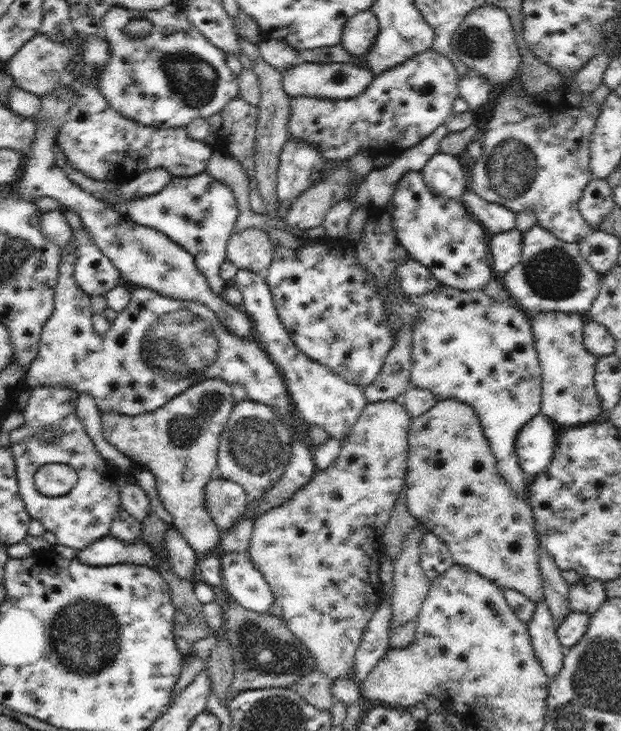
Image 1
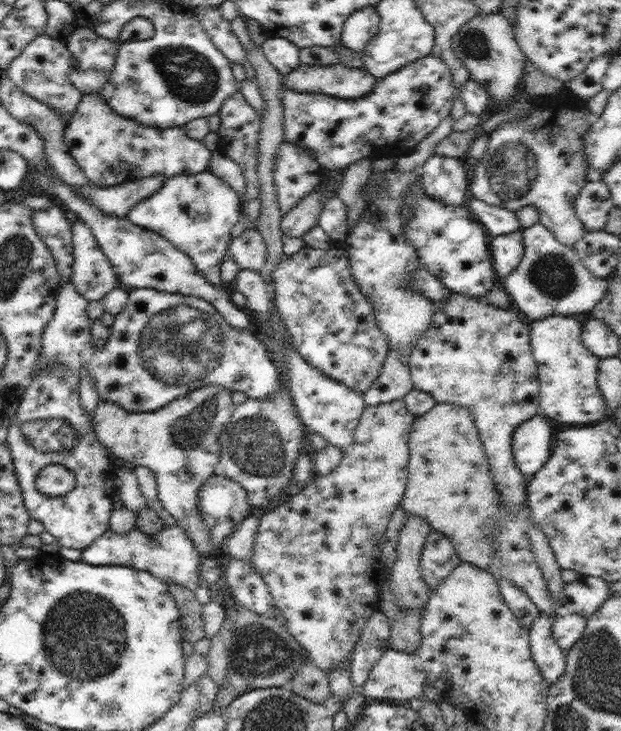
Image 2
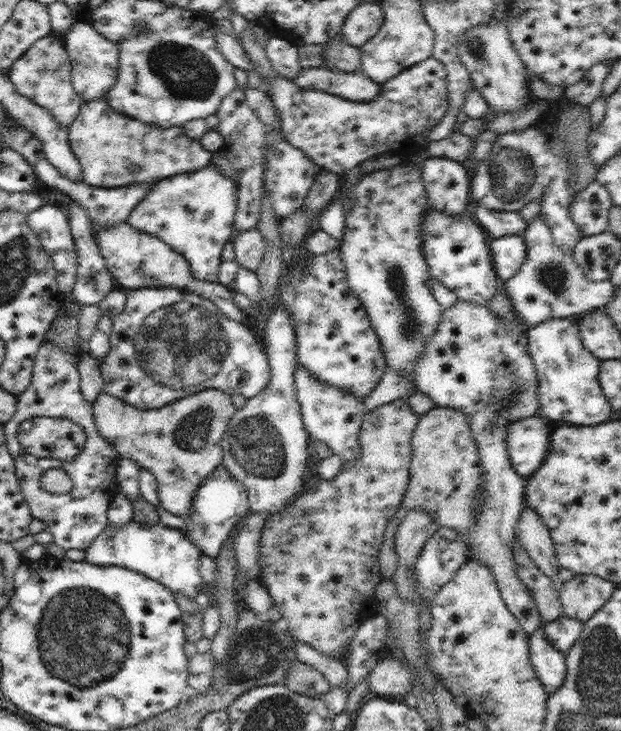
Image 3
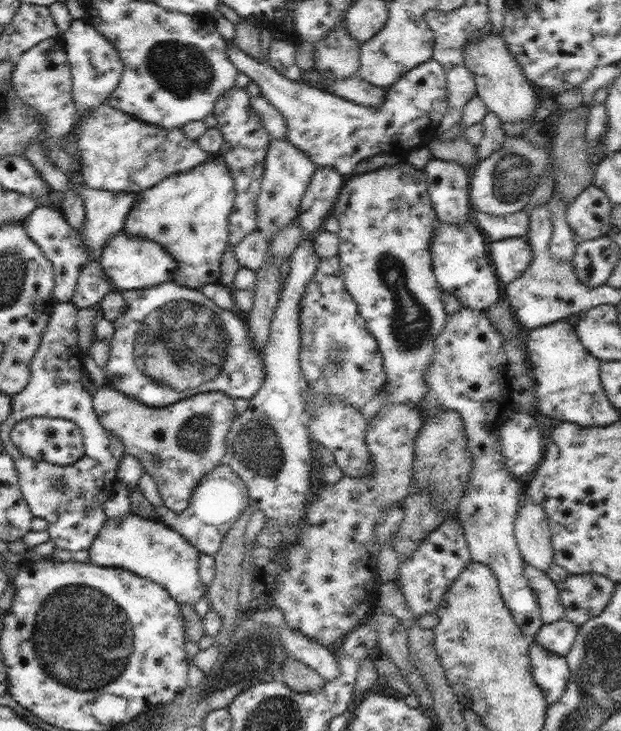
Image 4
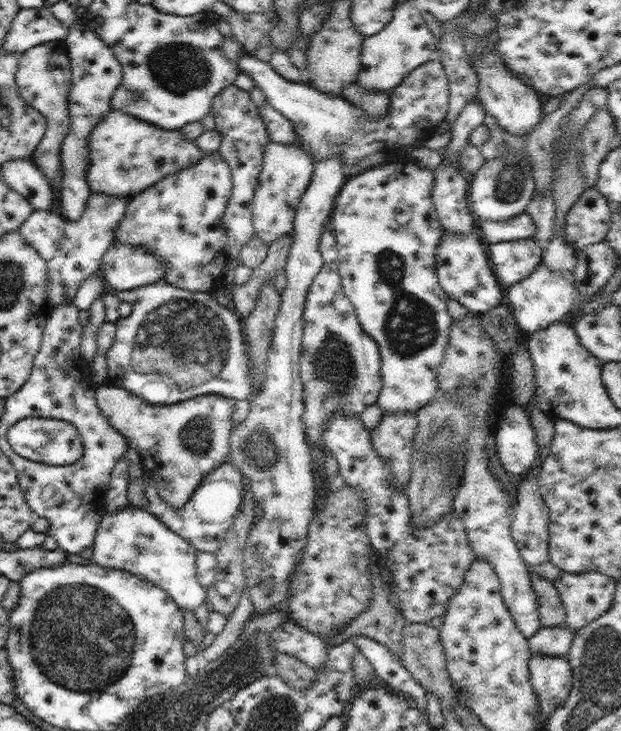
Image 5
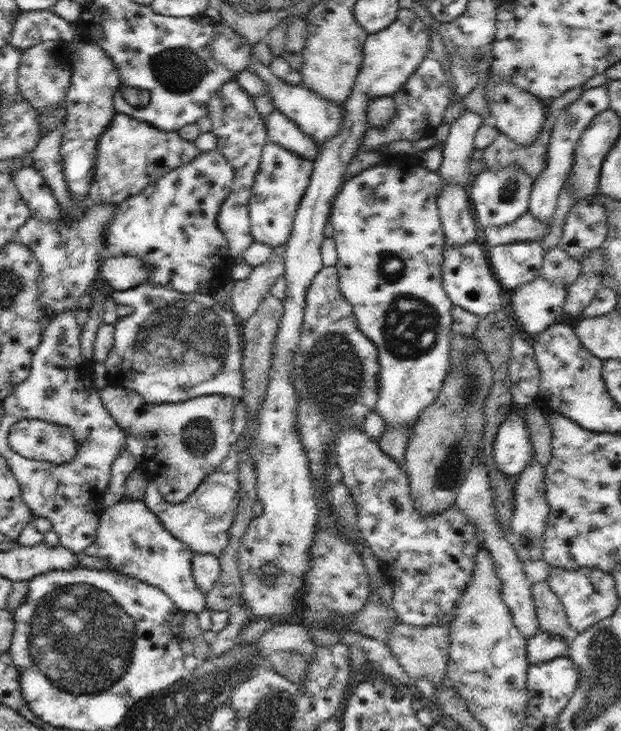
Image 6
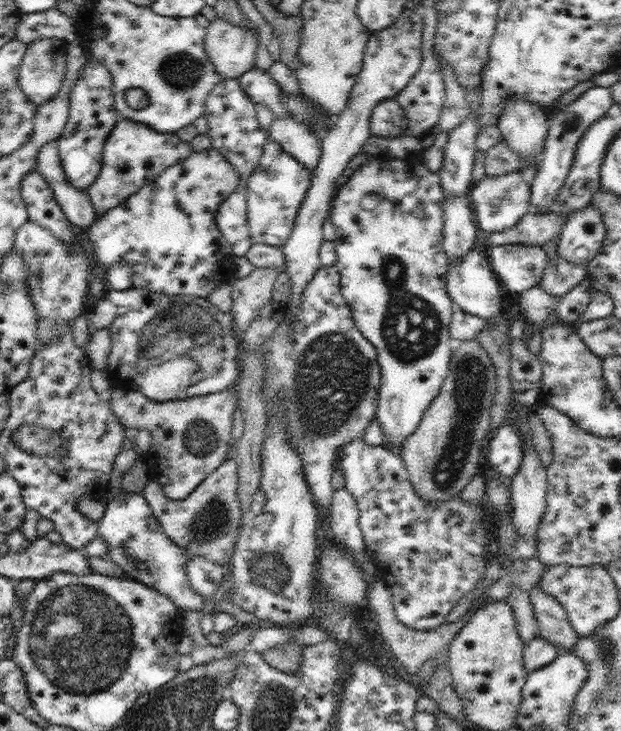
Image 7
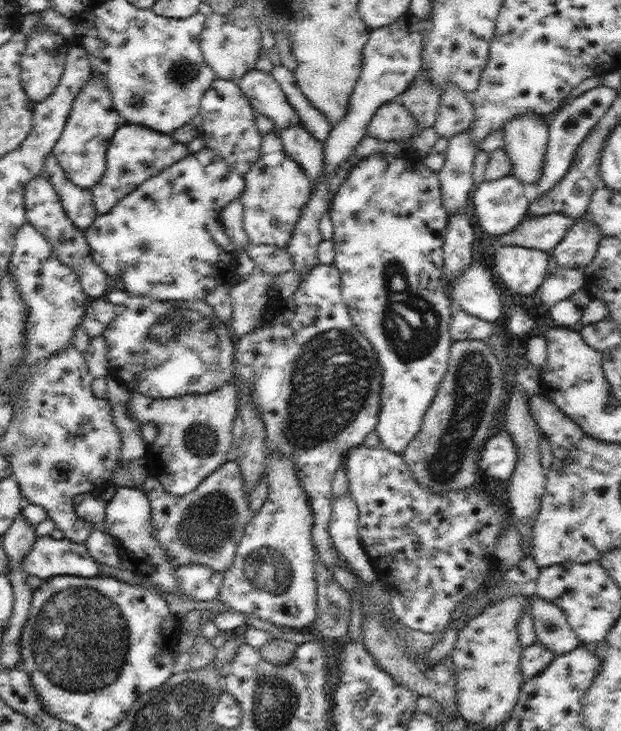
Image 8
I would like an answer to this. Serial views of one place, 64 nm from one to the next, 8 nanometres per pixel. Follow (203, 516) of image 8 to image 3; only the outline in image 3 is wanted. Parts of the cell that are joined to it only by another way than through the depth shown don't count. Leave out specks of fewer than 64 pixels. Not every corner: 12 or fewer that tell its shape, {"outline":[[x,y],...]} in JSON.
{"outline":[[222,466],[202,481],[188,520],[161,506],[156,479],[139,492],[162,524],[184,530],[216,560],[251,508]]}

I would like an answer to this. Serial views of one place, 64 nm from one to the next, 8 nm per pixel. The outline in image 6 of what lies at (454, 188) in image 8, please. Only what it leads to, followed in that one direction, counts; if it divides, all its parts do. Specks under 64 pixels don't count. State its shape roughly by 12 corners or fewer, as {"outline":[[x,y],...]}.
{"outline":[[464,104],[450,125],[438,170],[443,183],[466,185],[480,126]]}

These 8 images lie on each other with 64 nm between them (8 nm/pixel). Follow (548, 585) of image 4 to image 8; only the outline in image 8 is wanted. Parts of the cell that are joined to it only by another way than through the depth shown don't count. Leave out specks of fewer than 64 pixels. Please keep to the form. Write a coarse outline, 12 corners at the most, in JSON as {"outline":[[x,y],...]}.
{"outline":[[530,600],[536,638],[559,655],[582,644],[560,606]]}

